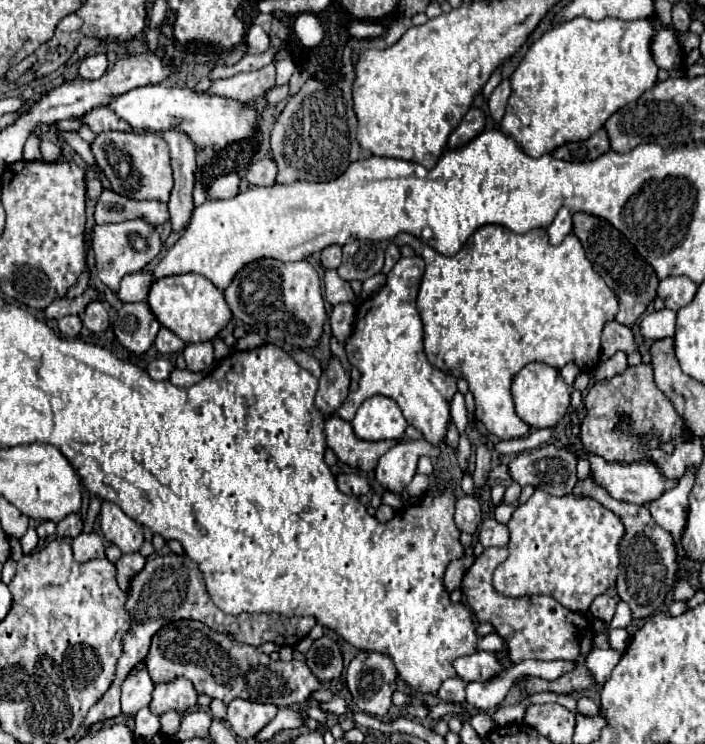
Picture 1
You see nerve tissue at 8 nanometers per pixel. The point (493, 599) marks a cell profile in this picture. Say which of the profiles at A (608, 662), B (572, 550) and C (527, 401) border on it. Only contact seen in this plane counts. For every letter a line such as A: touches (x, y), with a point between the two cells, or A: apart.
A: touches (587, 666)
B: touches (528, 596)
C: apart

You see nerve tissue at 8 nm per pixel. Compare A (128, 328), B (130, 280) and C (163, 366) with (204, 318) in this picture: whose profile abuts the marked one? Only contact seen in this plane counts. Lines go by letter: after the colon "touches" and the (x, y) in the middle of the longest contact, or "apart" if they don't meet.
A: touches (153, 313)
B: touches (147, 290)
C: apart

